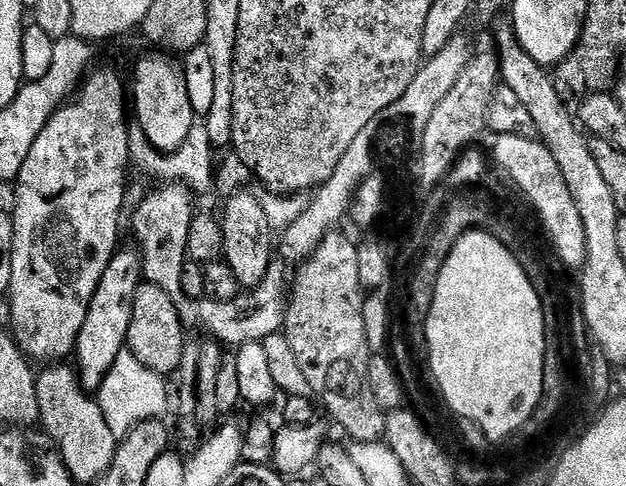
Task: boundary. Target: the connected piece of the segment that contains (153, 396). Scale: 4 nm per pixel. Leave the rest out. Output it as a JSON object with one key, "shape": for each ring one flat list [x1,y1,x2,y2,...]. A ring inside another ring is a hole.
{"shape":[[127,351,118,355,114,359,114,367,110,367,110,375,102,383,102,387,95,394,94,400,102,407,102,415,106,415,106,424,110,426,117,439,122,439,138,423,155,421,163,418,164,412,170,409,170,389,168,393,169,382,163,377,159,377,150,367,142,367,138,359]]}

